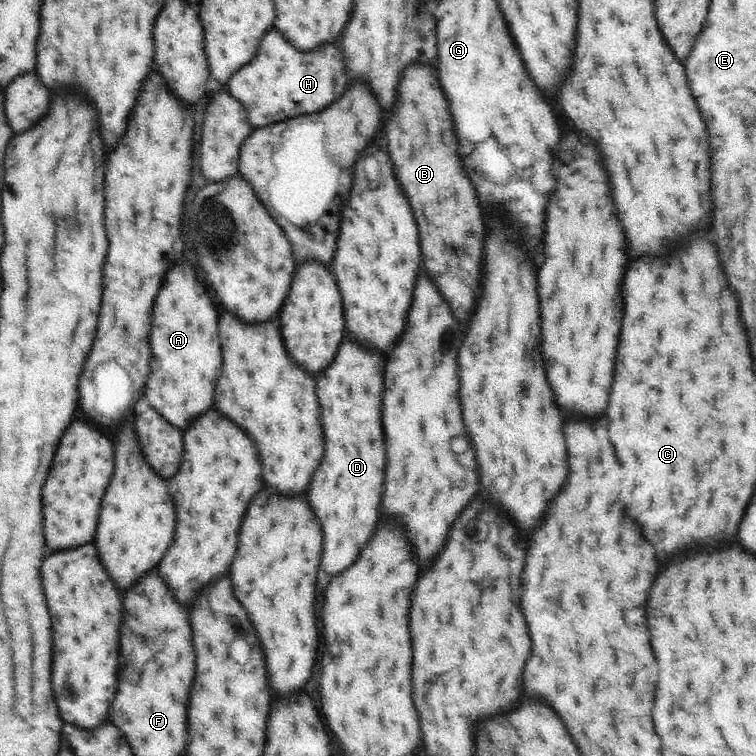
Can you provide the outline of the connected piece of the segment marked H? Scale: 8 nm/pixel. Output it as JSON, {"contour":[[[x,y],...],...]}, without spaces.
{"contour":[[[276,28],[262,38],[256,56],[239,68],[227,82],[227,90],[246,107],[253,128],[273,125],[300,114],[314,114],[334,104],[348,88],[346,64],[340,42],[300,52]]]}

